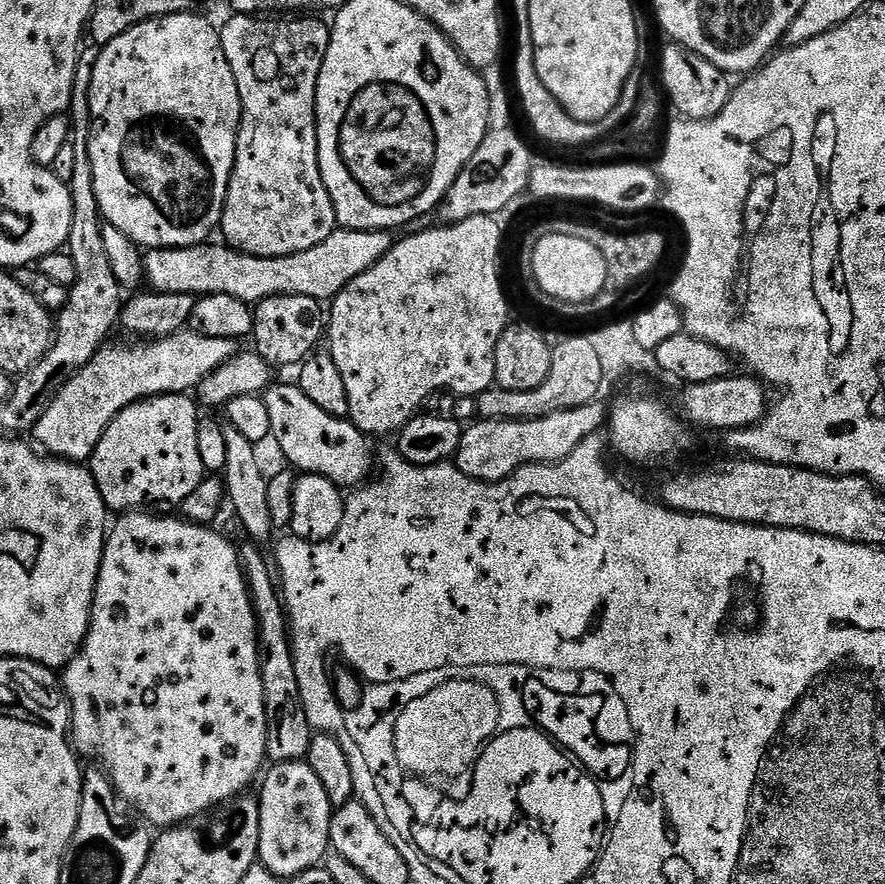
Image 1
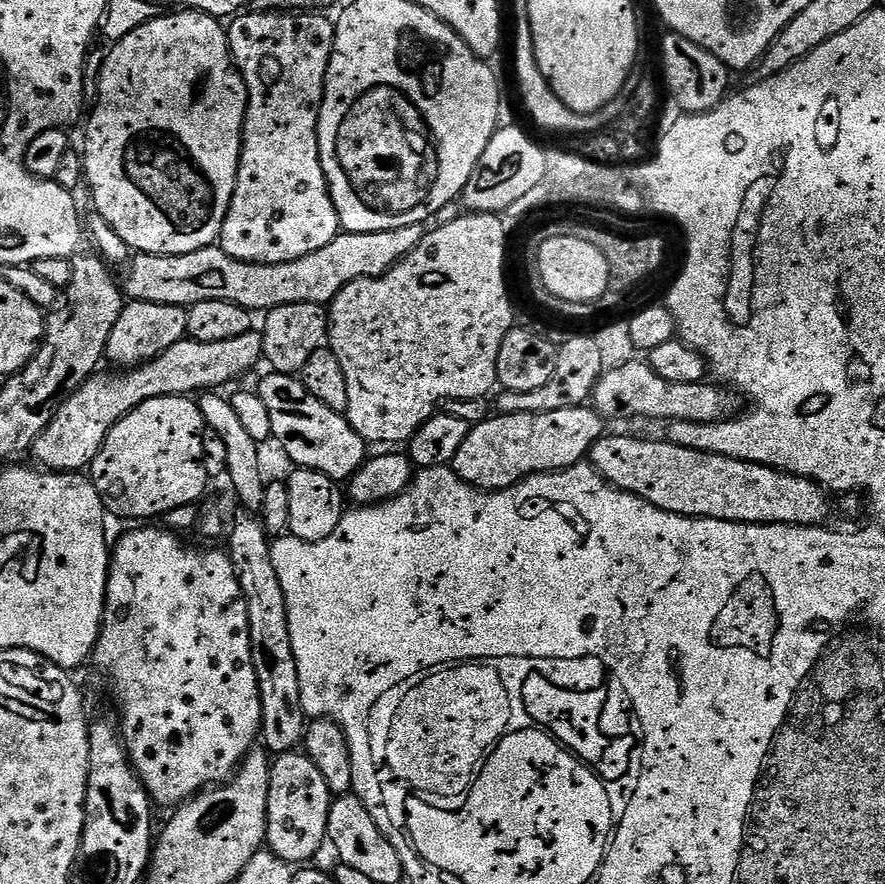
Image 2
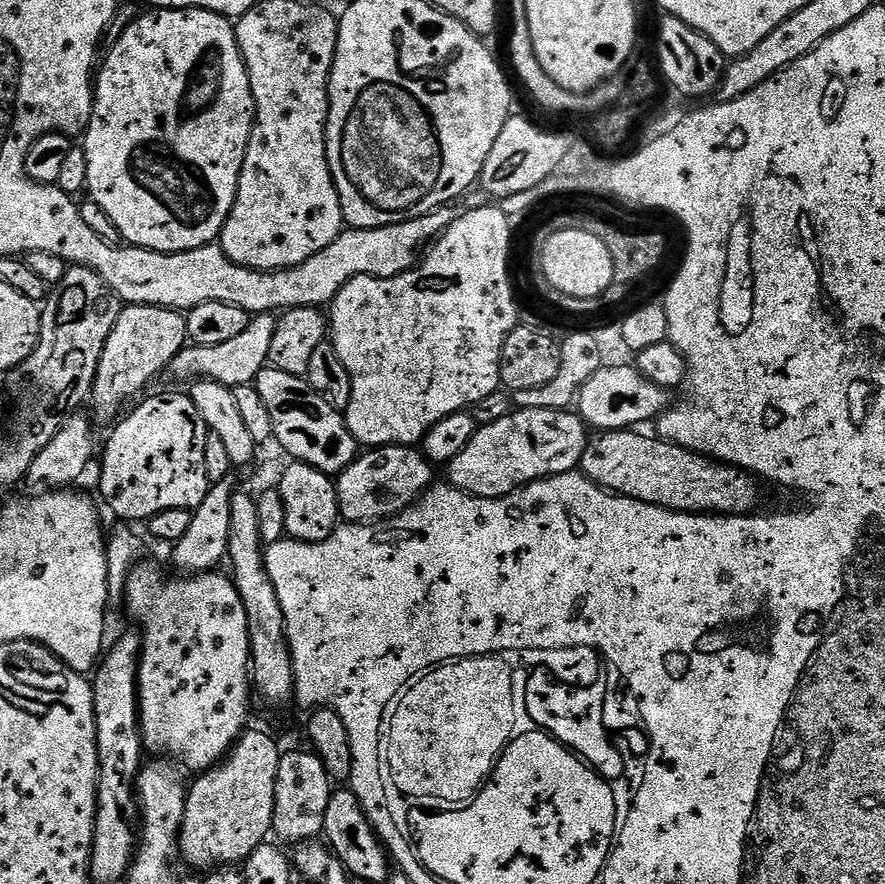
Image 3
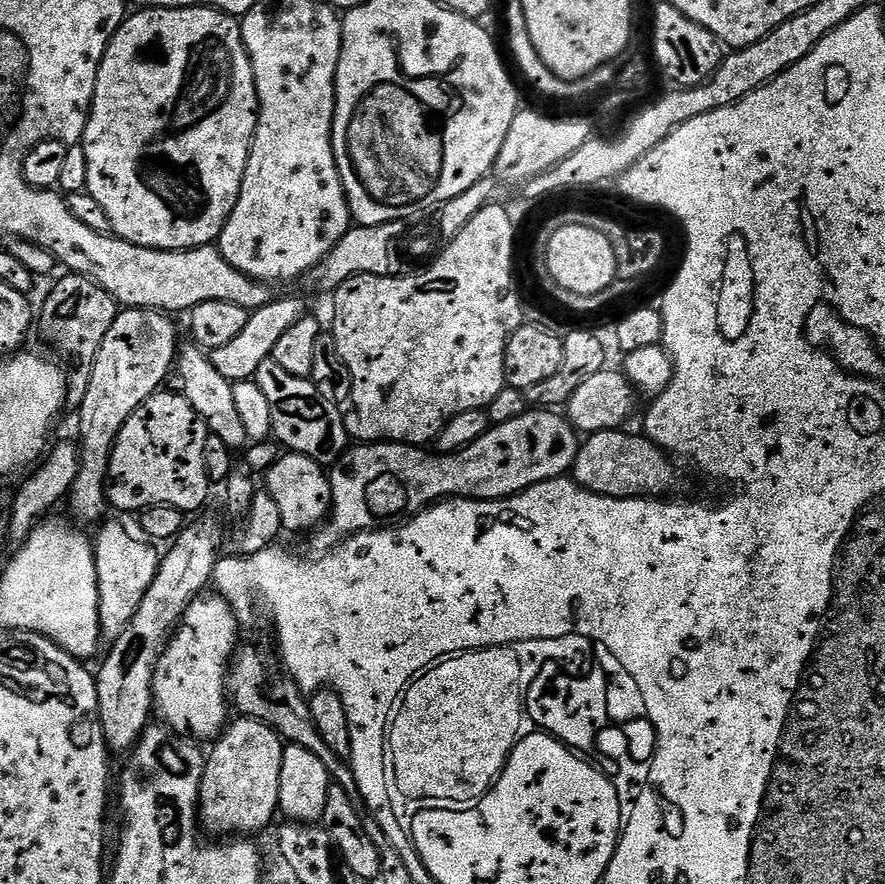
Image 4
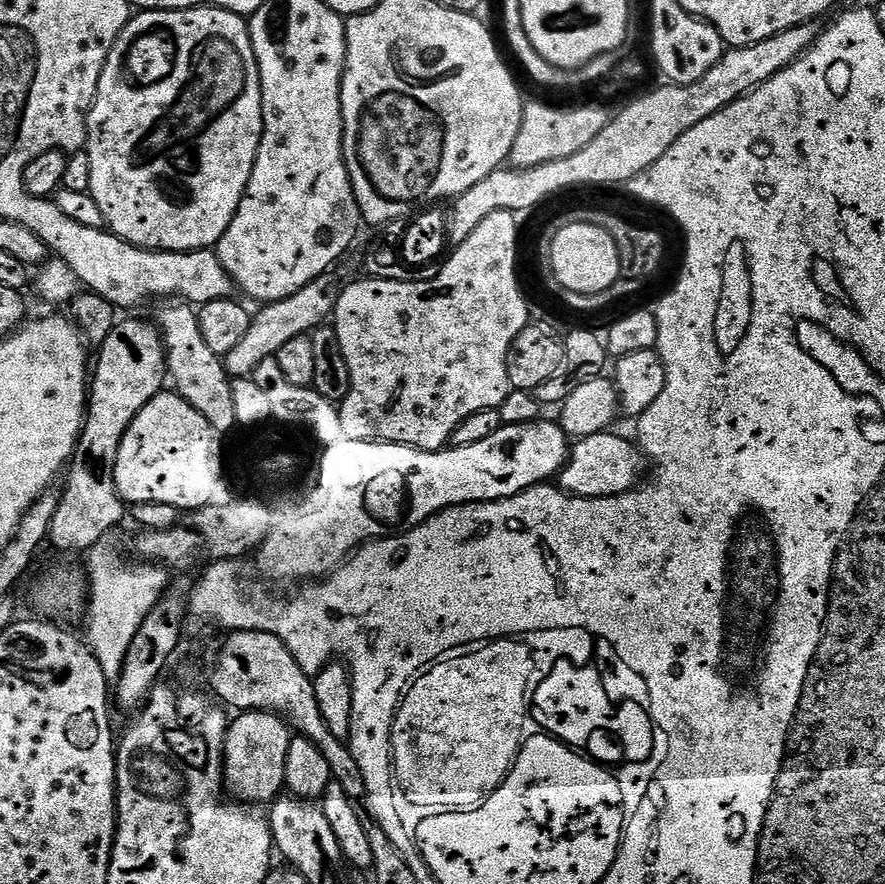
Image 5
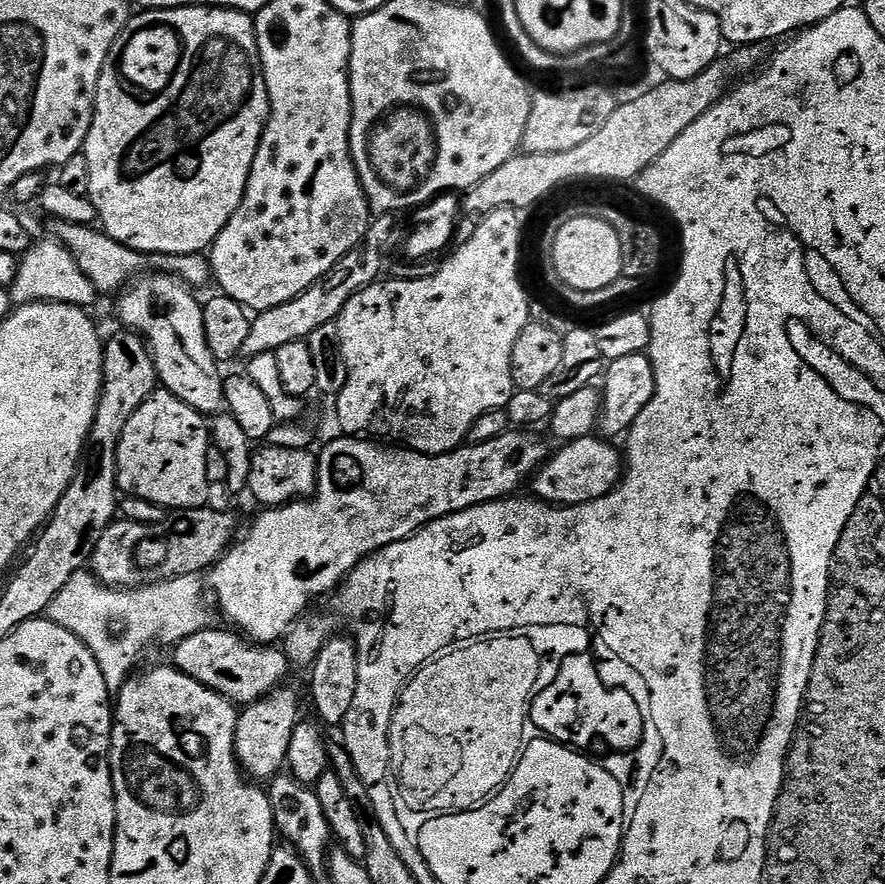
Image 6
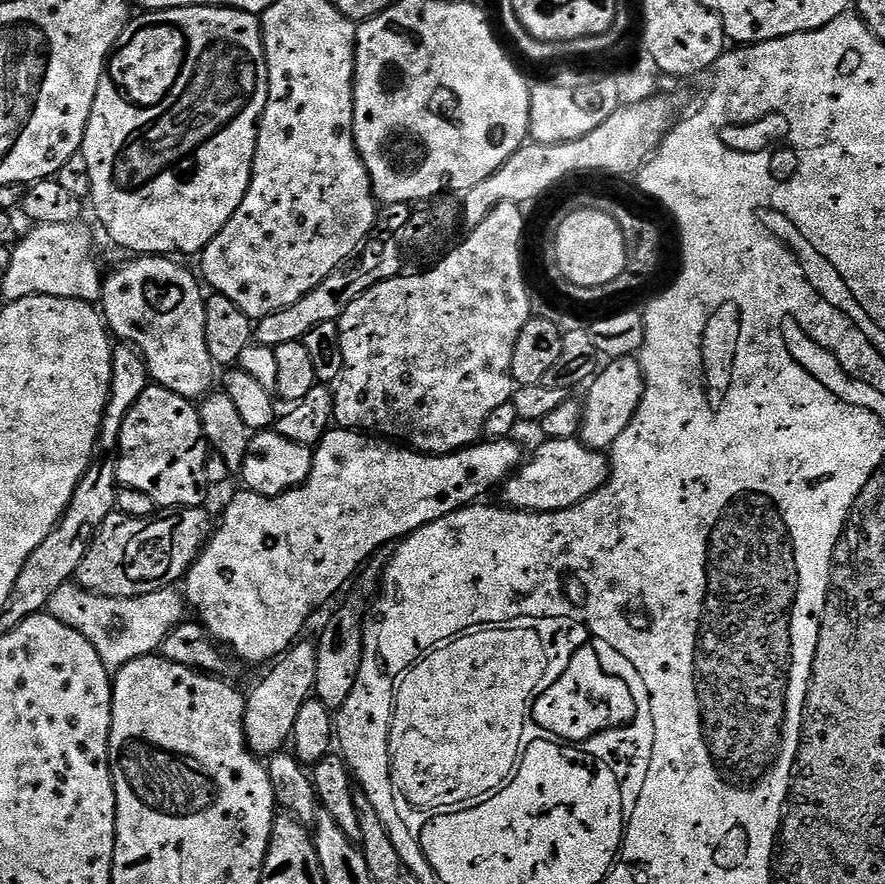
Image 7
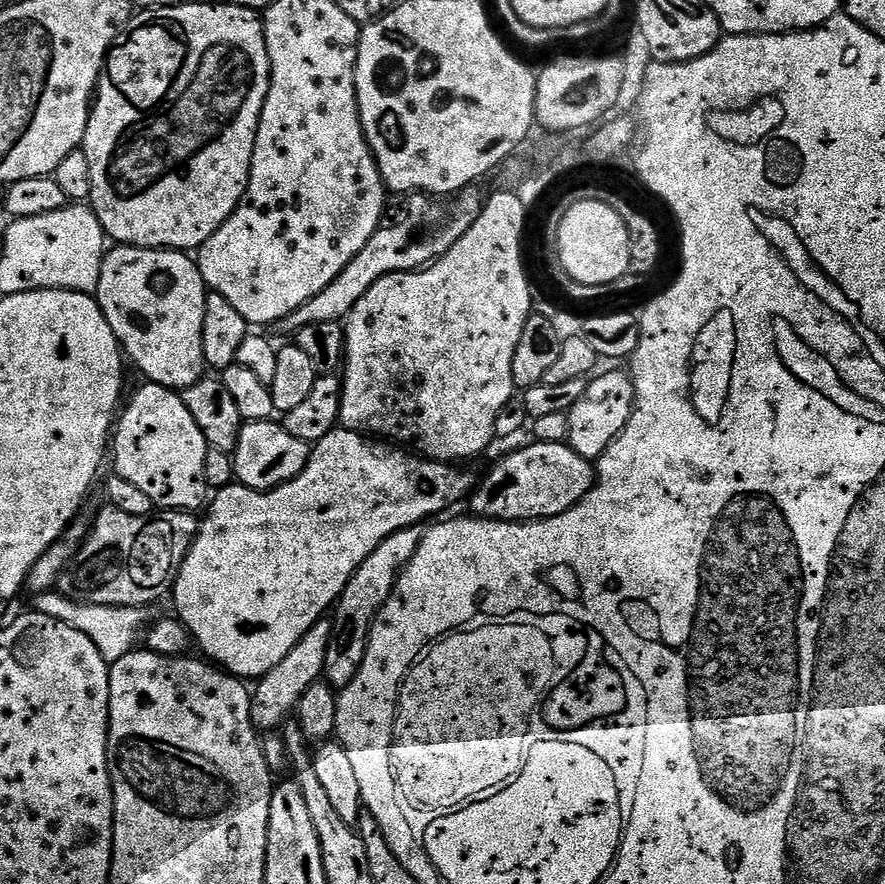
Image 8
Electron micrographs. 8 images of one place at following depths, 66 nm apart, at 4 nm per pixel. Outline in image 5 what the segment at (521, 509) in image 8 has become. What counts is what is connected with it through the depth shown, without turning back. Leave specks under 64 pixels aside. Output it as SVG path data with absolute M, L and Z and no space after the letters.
M605 430L598 434L590 434L586 438L575 441L568 453L568 461L558 473L558 484L569 496L581 496L590 498L602 498L603 496L621 496L631 492L633 488L641 483L644 468L646 472L646 457L639 447L631 439L624 436L615 436L615 431Z

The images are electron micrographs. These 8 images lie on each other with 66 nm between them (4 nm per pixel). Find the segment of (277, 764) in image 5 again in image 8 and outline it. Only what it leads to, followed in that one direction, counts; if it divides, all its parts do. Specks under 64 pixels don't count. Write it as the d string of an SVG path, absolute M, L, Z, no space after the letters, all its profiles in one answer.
M328 622L316 624L307 636L300 639L298 646L294 646L294 650L290 650L290 654L278 662L278 666L274 666L274 670L259 677L257 684L260 685L252 692L252 723L257 729L279 729L291 717L288 715L291 712L293 715L299 709L302 694L306 694L306 690L310 690L310 686L323 677L333 629L333 625Z

